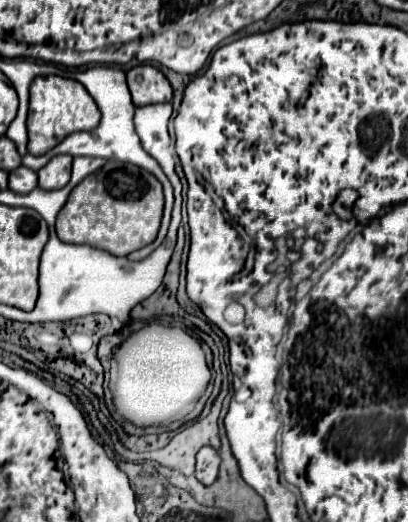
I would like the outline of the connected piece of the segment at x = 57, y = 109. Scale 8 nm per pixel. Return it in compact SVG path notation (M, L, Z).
M39 76L31 84L31 102L29 102L29 118L27 118L27 130L29 130L29 154L45 154L47 150L55 148L63 138L67 138L73 132L81 130L93 130L99 124L99 108L85 90L85 86L71 78L61 76Z

